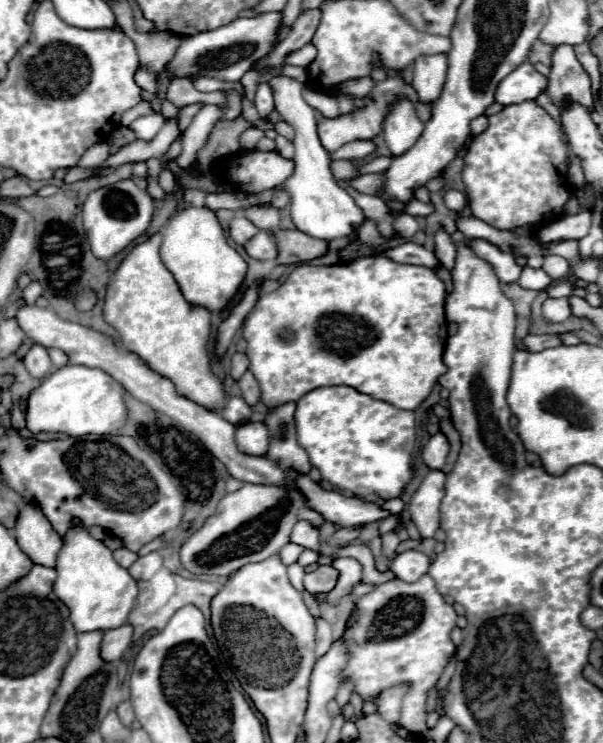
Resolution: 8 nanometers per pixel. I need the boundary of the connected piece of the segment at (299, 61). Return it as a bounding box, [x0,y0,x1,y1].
[285,45,315,67]

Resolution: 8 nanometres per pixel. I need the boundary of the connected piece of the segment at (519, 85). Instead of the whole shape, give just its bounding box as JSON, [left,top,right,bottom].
[495,61,547,105]

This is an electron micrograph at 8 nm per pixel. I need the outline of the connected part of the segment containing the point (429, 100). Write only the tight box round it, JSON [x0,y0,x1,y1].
[411,55,447,105]

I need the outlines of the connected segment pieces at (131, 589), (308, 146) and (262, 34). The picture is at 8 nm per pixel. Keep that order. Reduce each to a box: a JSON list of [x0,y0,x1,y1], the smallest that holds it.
[[55,521,137,633],[267,73,365,241],[167,13,281,81]]

